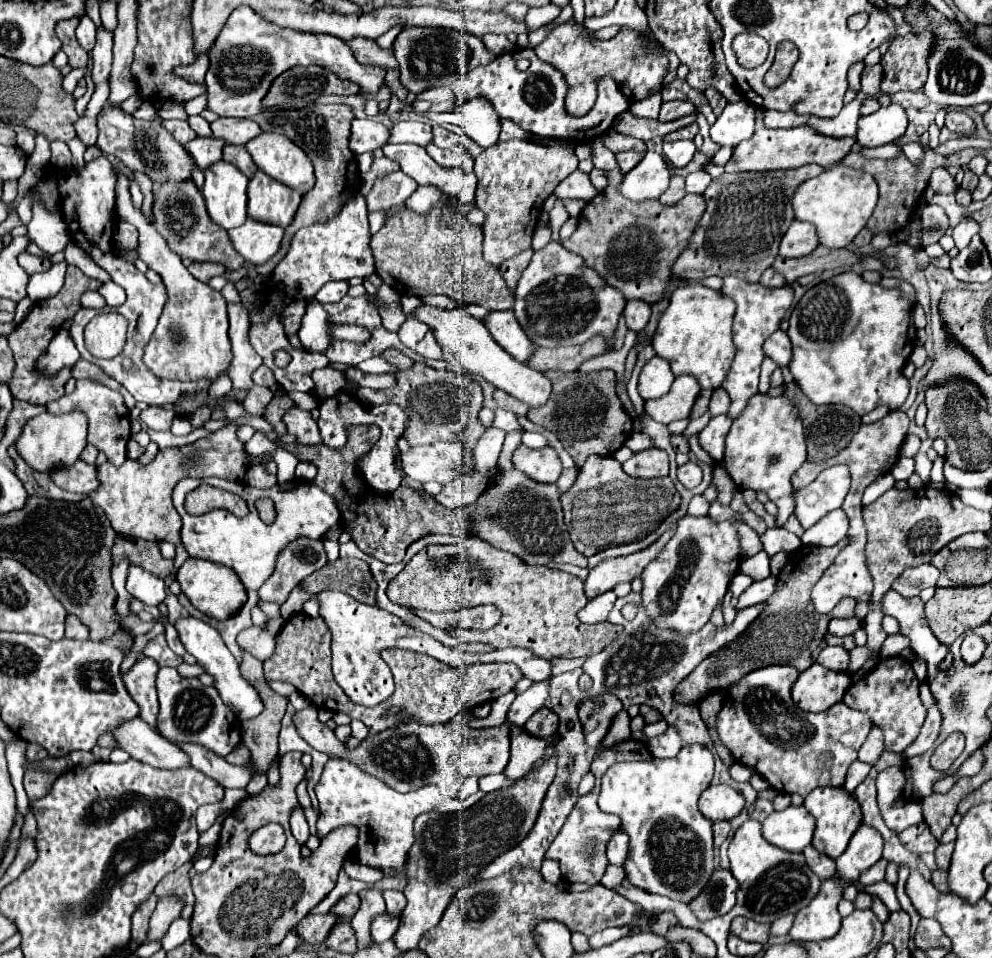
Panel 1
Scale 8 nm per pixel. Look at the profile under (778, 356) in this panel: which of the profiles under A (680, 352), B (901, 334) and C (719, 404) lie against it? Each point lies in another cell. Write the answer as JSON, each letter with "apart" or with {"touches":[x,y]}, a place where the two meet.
{"A":"apart","B":{"touches":[791,347]},"C":"apart"}

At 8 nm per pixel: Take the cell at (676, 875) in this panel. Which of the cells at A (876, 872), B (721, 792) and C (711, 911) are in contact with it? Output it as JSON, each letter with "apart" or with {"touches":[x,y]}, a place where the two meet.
{"A":"apart","B":{"touches":[698,805]},"C":{"touches":[703,885]}}

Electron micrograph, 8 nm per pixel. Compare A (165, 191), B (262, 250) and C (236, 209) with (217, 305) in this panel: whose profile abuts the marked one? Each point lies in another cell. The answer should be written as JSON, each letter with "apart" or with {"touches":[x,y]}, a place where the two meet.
{"A":{"touches":[165,240]},"B":"apart","C":"apart"}

